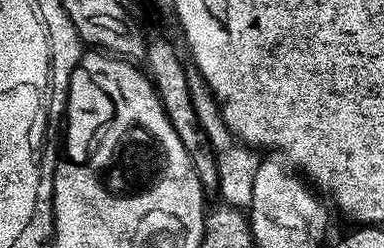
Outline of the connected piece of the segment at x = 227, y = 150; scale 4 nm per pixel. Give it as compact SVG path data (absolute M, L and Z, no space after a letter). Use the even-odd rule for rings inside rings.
M187 68L186 76L188 77L188 89L192 93L193 108L196 109L197 120L200 121L202 131L205 133L207 142L211 145L214 157L217 161L218 186L217 192L220 193L221 199L227 206L237 207L239 209L249 208L252 201L253 178L259 169L262 157L255 149L246 146L235 138L223 121L222 111L218 103L211 94L210 88L203 77L197 71L197 68Z

